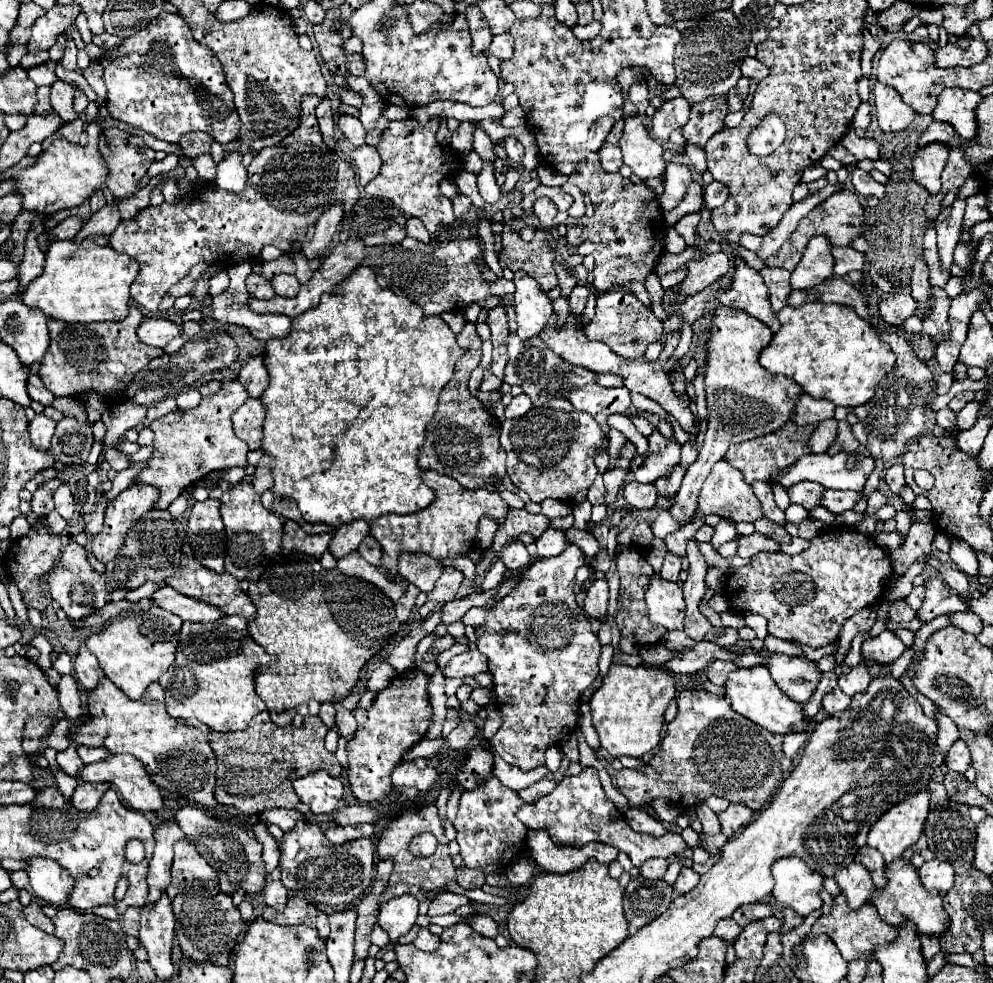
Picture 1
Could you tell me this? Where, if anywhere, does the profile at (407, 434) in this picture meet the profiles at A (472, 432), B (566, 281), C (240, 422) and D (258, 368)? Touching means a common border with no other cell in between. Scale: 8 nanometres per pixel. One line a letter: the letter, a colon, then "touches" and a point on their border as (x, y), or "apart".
A: touches (431, 420)
B: apart
C: touches (263, 421)
D: touches (268, 375)

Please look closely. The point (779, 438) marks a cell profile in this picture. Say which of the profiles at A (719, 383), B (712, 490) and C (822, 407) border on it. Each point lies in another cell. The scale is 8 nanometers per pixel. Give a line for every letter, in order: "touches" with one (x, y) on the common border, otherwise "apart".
A: touches (755, 438)
B: touches (738, 470)
C: touches (802, 425)

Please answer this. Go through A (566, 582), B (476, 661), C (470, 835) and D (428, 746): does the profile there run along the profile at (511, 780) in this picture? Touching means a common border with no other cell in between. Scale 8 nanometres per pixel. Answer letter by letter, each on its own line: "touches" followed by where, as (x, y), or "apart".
A: touches (518, 766)
B: apart
C: touches (504, 784)
D: apart

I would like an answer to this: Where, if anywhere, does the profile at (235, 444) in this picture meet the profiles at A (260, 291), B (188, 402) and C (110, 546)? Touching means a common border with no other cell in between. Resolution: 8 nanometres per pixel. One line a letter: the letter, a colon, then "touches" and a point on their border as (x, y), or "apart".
A: apart
B: touches (190, 408)
C: touches (152, 486)

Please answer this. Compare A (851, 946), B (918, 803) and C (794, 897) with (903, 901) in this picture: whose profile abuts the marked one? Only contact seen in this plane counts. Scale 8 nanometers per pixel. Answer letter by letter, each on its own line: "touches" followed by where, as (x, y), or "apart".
A: touches (880, 916)
B: touches (894, 861)
C: apart

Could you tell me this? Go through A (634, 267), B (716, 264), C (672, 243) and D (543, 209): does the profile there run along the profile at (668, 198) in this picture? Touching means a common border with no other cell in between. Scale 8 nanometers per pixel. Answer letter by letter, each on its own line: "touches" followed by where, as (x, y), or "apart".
A: touches (659, 206)
B: apart
C: apart
D: apart

